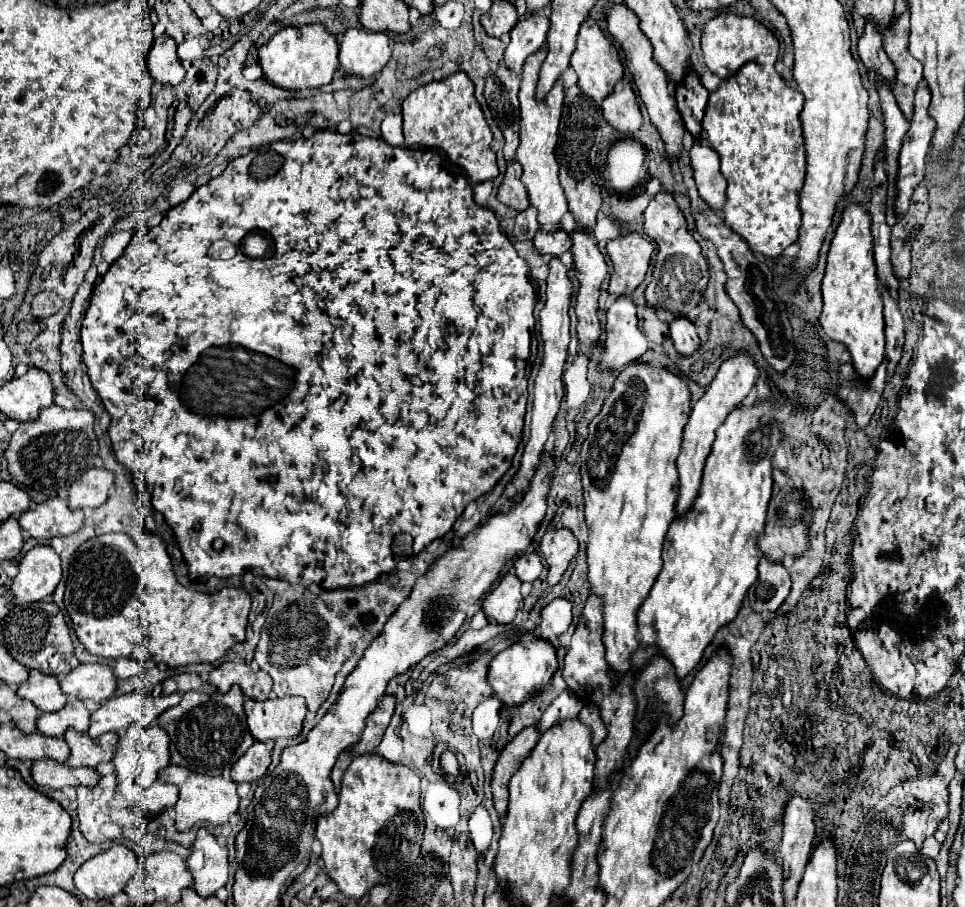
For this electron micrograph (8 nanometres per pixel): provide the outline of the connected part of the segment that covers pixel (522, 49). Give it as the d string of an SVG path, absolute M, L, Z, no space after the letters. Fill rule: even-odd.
M526 14L518 20L518 24L510 30L510 44L506 46L504 62L514 74L522 74L524 60L542 48L546 42L546 32L550 28L550 20L546 14Z

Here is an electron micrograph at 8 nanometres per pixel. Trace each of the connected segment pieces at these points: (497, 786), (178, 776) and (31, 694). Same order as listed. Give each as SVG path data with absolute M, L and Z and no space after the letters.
M528 726L524 728L516 738L512 738L504 750L500 752L500 758L496 762L494 768L494 776L492 776L492 794L494 794L494 808L498 812L498 816L506 814L506 806L508 806L508 782L512 778L512 774L520 768L522 760L530 754L530 750L536 746L540 738L540 732L536 726Z
M168 766L166 770L160 772L162 782L168 784L176 784L180 788L180 796L178 802L174 806L176 812L176 826L180 832L188 832L192 826L196 826L198 822L208 822L214 826L226 824L228 818L238 810L240 798L236 794L236 784L232 780L226 780L222 776L206 776L206 774L196 774L178 766Z
M30 670L30 678L18 686L16 694L30 700L42 712L56 712L66 704L66 694L60 690L56 676L42 674L40 670Z

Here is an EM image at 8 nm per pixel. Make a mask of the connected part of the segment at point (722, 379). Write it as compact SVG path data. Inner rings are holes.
M738 354L736 358L724 360L720 364L720 370L718 370L716 378L712 380L712 384L708 386L706 394L694 404L692 416L690 416L686 428L684 428L684 440L682 440L682 448L680 448L680 458L676 460L676 466L678 466L678 472L680 472L680 486L676 488L678 490L678 502L676 502L676 512L678 514L684 514L684 510L688 510L688 506L692 504L692 498L696 498L696 494L698 494L700 474L704 470L706 454L710 452L710 446L714 442L716 428L750 394L756 378L758 378L758 368L754 366L752 358L748 358L748 354Z

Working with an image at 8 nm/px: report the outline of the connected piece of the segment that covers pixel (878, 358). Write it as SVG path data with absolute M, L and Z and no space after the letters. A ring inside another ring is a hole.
M850 204L844 210L842 222L836 228L826 274L822 282L822 298L824 308L820 314L820 326L828 338L846 346L852 356L852 366L860 378L872 378L876 368L886 358L884 354L884 318L882 318L882 302L880 290L876 282L876 264L872 258L872 232L868 212Z

